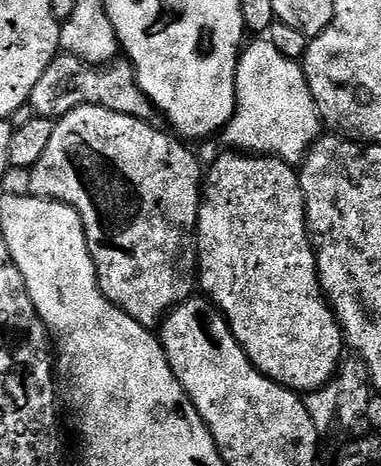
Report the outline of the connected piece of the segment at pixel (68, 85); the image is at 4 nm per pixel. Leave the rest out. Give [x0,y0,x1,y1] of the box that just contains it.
[27,53,154,121]

